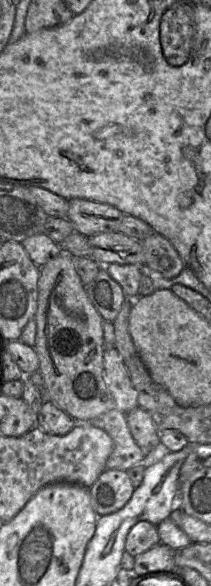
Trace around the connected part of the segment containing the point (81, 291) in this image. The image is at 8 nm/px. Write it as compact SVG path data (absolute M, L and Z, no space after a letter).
M62 252L40 268L37 311L34 319L37 324L36 342L34 348L39 358L39 372L42 374L46 385L46 399L54 402L60 409L65 411L76 421L90 421L91 419L115 408L114 400L104 380L103 353L106 348L102 326L104 319L92 304L87 294L85 285L82 283L81 278L76 271L74 257L70 254Z

